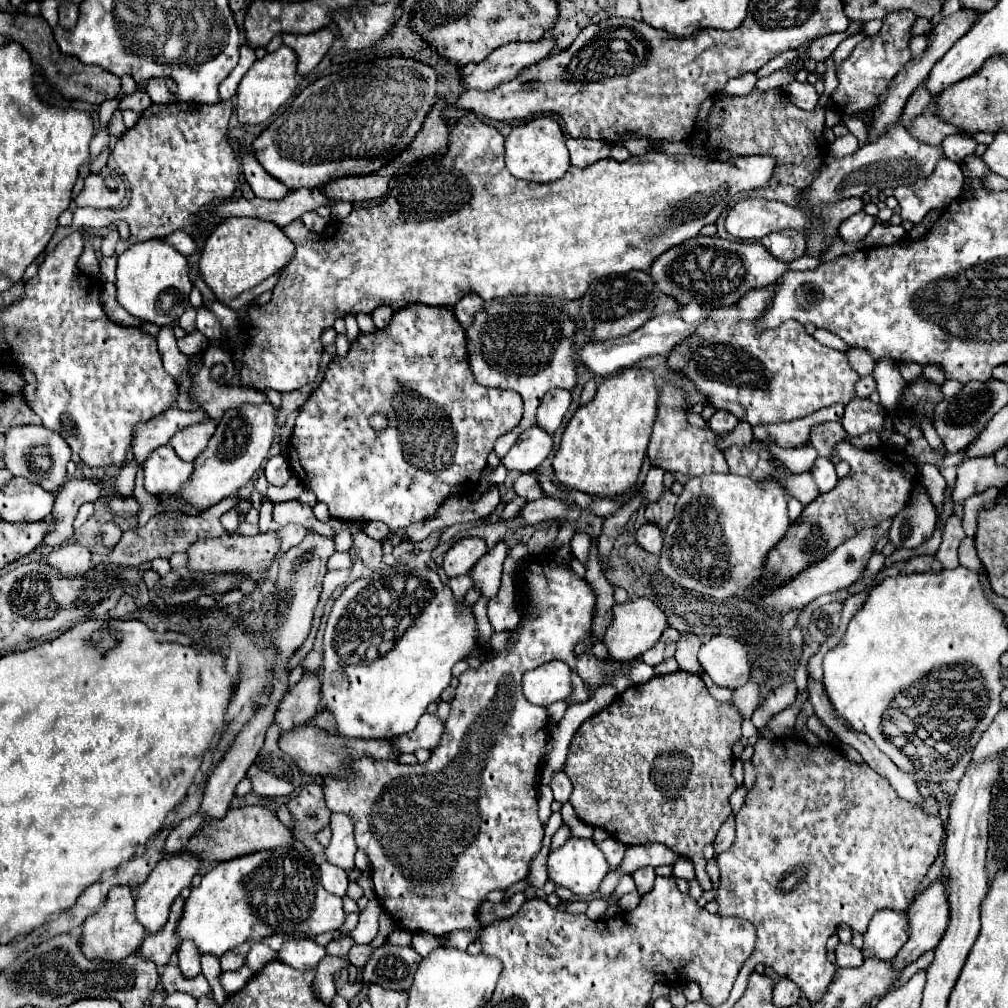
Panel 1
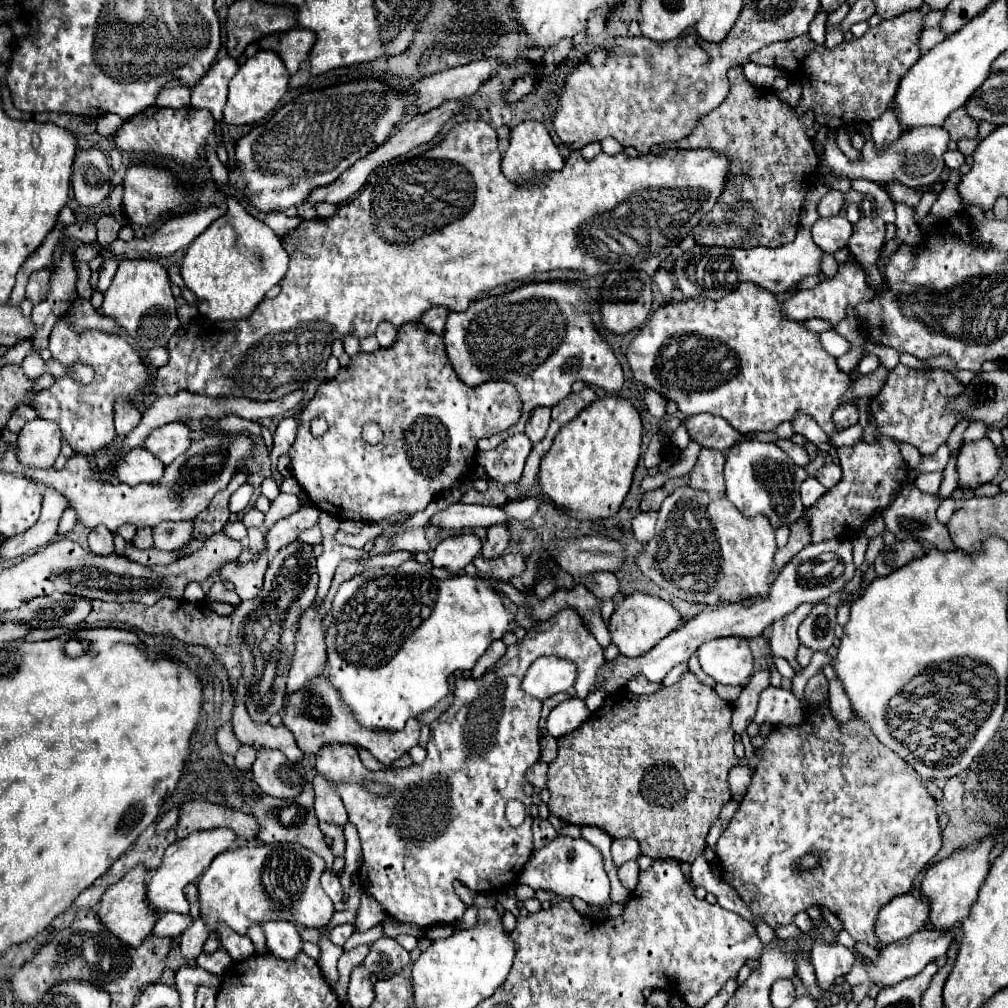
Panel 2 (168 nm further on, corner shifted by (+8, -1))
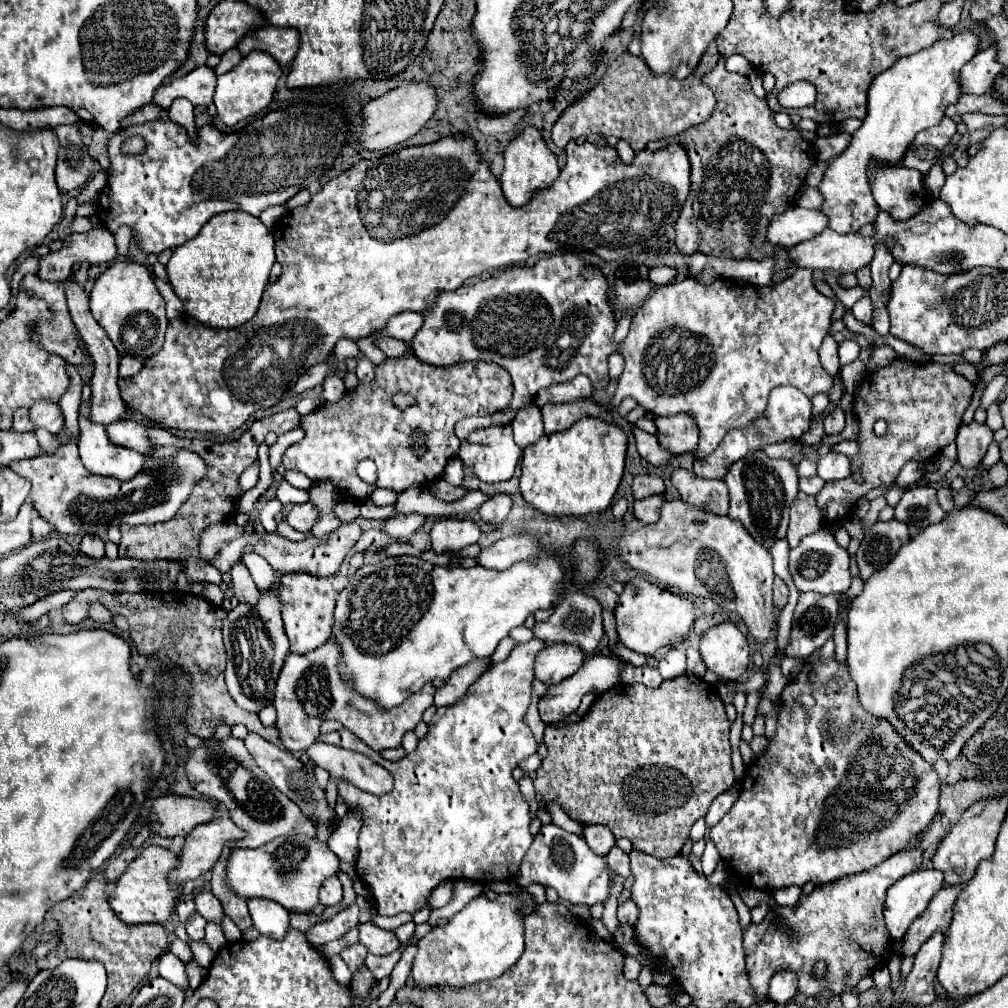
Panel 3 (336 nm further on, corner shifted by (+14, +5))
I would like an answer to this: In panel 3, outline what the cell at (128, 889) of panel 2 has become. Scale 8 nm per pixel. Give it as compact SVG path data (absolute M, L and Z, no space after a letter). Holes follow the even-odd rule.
M148 846L142 854L130 862L126 872L116 882L116 890L110 894L108 902L116 916L126 924L148 924L148 922L166 922L174 912L174 906L180 898L180 886L168 882L168 872L178 866L178 854L160 848Z

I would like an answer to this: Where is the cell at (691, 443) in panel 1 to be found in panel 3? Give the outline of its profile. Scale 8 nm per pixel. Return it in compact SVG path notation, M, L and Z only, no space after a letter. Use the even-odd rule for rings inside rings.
M682 470L672 474L672 484L678 488L686 504L718 516L728 514L728 488L724 480L708 480Z

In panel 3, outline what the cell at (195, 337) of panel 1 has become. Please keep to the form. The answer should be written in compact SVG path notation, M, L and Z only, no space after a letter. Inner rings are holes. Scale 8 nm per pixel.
M130 356L120 358L120 368L118 368L118 376L120 378L130 378L130 376L138 374L140 370L142 370L142 360L130 358Z

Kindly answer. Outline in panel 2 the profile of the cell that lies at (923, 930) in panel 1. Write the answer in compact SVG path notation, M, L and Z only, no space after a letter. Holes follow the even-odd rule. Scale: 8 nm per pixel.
M984 838L974 850L966 848L954 852L950 858L928 868L920 884L920 898L930 902L930 916L926 926L936 926L936 930L954 930L956 924L960 924L970 914L970 906L978 896L978 888L990 870L990 852L994 846L992 842L992 838Z

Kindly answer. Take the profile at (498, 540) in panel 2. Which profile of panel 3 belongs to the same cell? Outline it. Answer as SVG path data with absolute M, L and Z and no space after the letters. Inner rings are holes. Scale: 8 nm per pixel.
M494 494L480 506L480 516L490 524L500 524L508 516L510 508L512 508L512 498L508 494Z

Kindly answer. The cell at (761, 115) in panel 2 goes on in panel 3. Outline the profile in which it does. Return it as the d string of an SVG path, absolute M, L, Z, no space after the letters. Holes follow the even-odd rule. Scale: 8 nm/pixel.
M724 58L716 62L716 66L706 72L702 78L706 86L714 90L716 96L716 110L714 114L700 126L694 126L686 132L682 132L676 138L664 138L658 142L650 142L648 148L652 152L666 148L668 144L682 144L688 152L690 166L692 166L692 184L690 184L690 196L686 198L686 204L682 204L682 212L676 222L676 248L680 254L690 256L694 252L710 254L710 256L722 256L722 258L752 258L762 260L766 256L772 256L776 260L774 272L786 270L788 260L786 254L776 252L776 248L766 242L764 232L770 224L770 218L774 214L780 214L794 206L796 194L804 184L808 168L814 164L814 158L810 154L810 142L806 142L802 136L798 136L796 130L782 130L774 122L774 114L766 104L766 98L758 98L752 92L750 80L742 74L730 74L724 68Z

